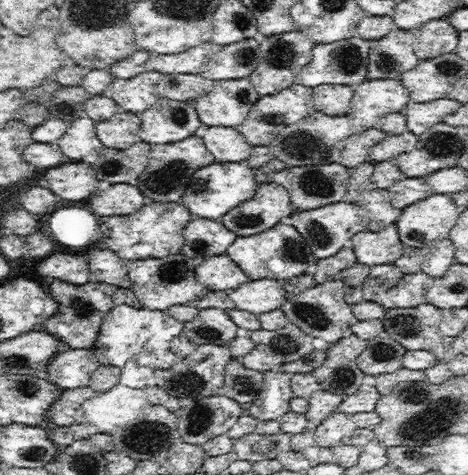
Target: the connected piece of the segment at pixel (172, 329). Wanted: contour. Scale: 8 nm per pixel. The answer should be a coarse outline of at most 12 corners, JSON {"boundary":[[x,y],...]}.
{"boundary":[[115,305],[93,352],[122,370],[138,353],[175,365],[183,323],[165,310]]}

